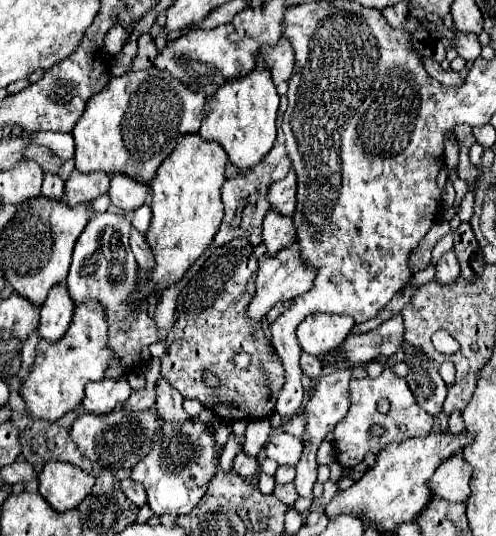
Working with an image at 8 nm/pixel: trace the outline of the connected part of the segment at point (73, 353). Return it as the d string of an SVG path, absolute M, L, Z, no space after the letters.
M91 301L83 303L83 307L75 307L71 331L67 331L65 339L59 343L43 343L41 339L35 363L21 381L19 393L27 405L29 417L57 421L67 411L75 409L83 399L85 385L103 379L109 359L111 351L107 351L107 321L103 319L103 309L99 309L99 303Z

